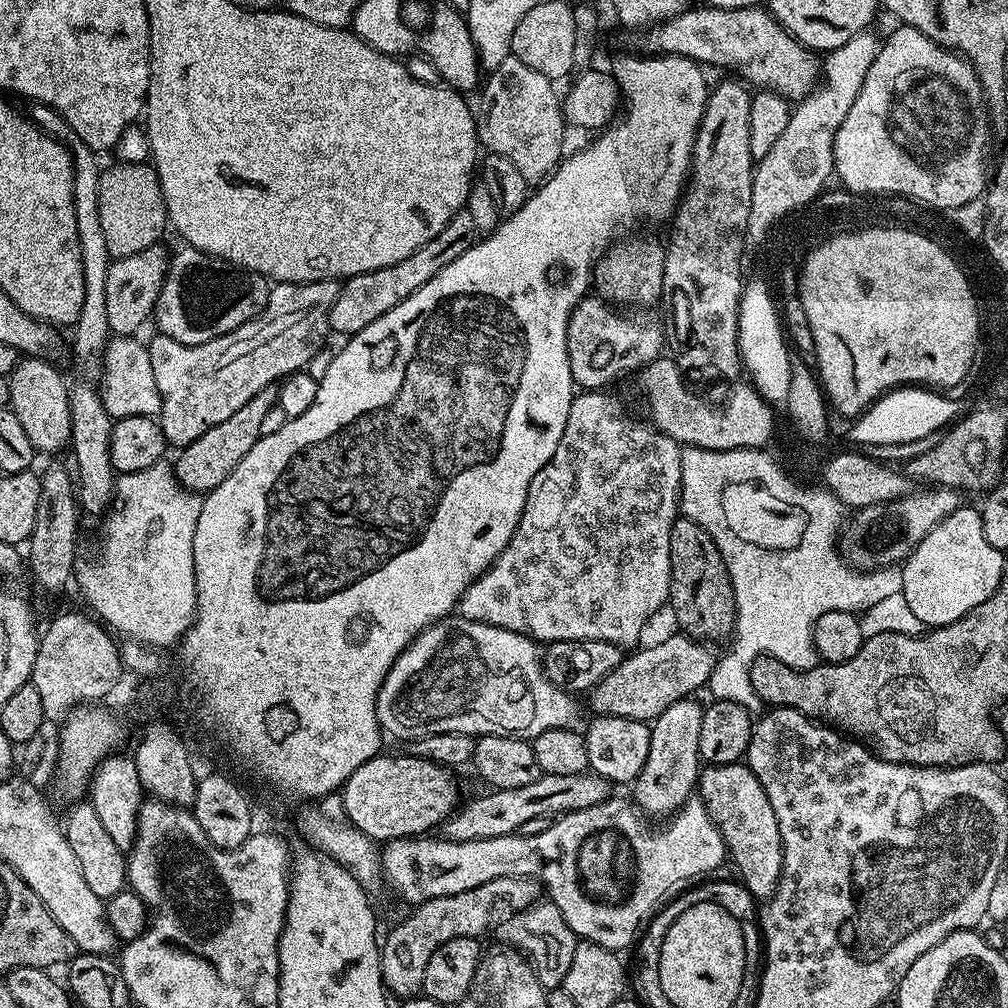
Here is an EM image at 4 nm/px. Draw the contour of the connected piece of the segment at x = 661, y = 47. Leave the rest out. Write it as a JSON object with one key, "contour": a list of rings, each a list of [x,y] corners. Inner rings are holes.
{"contour":[[[692,6],[669,20],[653,25],[643,36],[649,53],[684,56],[688,61],[709,69],[733,68],[737,72],[733,73],[753,89],[777,92],[789,102],[803,100],[816,87],[822,75],[817,53],[799,44],[773,18],[771,11],[760,6],[734,10]]]}

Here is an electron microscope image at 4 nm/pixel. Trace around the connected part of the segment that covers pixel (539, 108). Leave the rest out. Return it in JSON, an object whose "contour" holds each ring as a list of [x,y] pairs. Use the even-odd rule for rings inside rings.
{"contour":[[[508,56],[506,62],[502,62],[502,66],[498,66],[492,73],[483,81],[480,92],[480,109],[475,109],[474,115],[476,118],[476,139],[481,145],[488,147],[487,151],[494,156],[501,156],[510,162],[514,162],[514,167],[522,174],[522,178],[526,180],[529,186],[539,186],[560,167],[562,157],[565,155],[564,149],[564,128],[566,129],[566,121],[564,119],[564,110],[562,107],[562,96],[558,91],[557,85],[550,79],[546,78],[546,74],[538,74],[538,70],[530,70],[530,66],[526,66],[526,62],[522,62],[517,56]]]}

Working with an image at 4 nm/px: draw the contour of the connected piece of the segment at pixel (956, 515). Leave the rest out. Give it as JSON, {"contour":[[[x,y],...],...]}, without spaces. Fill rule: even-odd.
{"contour":[[[979,507],[955,508],[903,561],[901,592],[910,610],[925,626],[952,624],[961,620],[974,606],[982,606],[998,590],[1002,570],[1006,567],[1005,553],[986,542]]]}

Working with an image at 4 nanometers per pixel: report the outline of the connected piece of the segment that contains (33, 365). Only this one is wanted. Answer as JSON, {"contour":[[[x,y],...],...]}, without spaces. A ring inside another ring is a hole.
{"contour":[[[28,356],[21,359],[12,369],[8,377],[10,386],[10,407],[18,418],[22,430],[26,430],[26,438],[30,438],[33,449],[40,452],[56,452],[59,448],[67,449],[72,439],[72,423],[70,422],[70,391],[64,385],[60,372],[52,364],[47,364],[40,356]]]}

